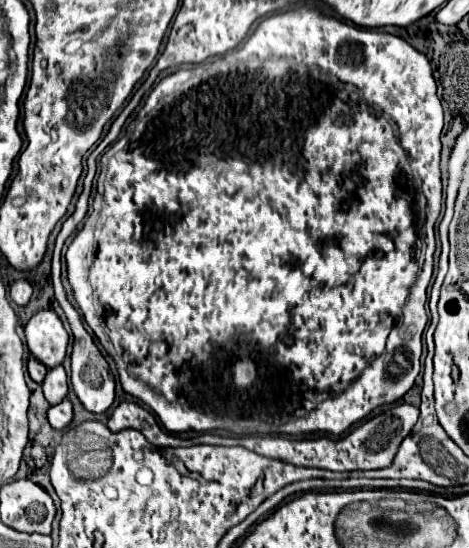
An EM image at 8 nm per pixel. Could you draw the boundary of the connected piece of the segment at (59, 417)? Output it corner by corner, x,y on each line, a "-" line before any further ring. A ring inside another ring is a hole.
69,398
61,400
57,406
51,406
47,410
49,414
49,424
55,428
55,430
63,430
69,426
69,422
73,420
73,406
69,402

